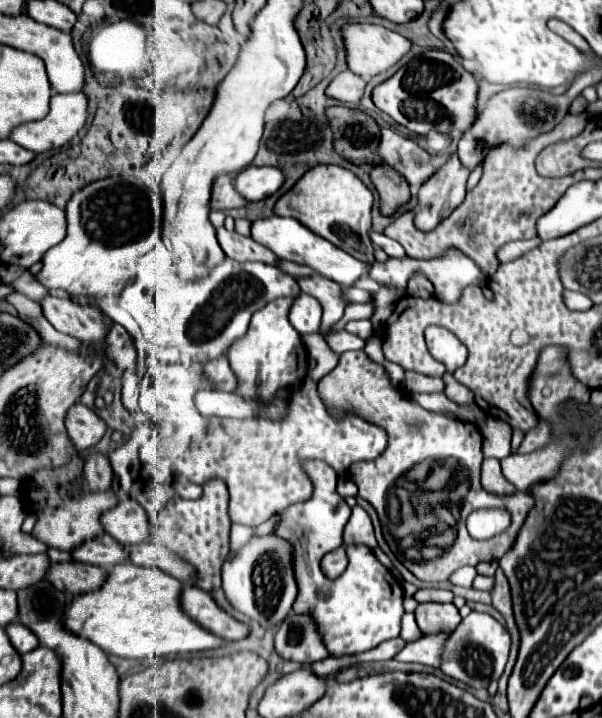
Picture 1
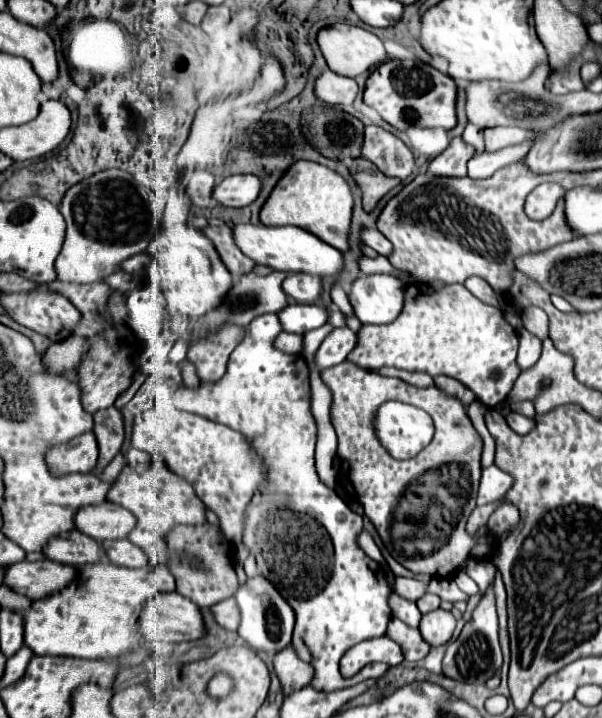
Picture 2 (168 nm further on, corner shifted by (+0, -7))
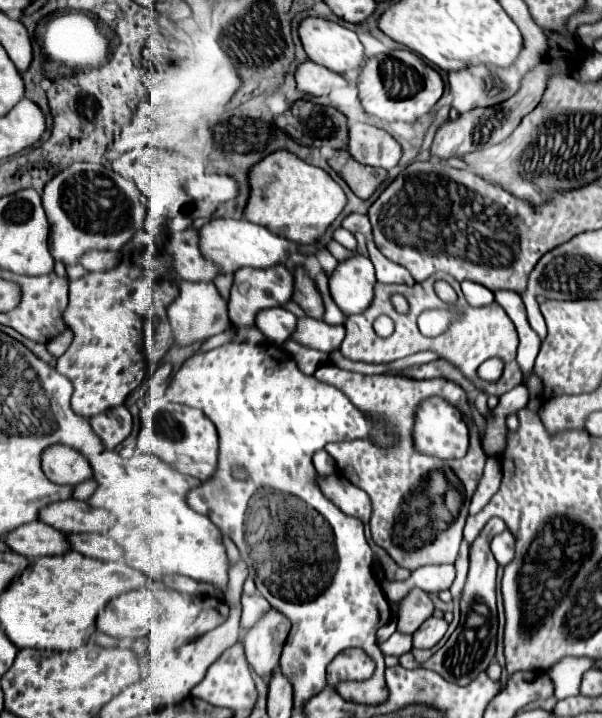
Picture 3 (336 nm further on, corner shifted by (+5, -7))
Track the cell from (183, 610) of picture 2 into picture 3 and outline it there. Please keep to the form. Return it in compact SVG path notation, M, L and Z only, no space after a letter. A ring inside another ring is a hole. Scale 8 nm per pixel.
M148 588L120 594L112 598L104 614L100 614L100 622L96 622L98 632L104 632L118 640L146 636L152 610L154 610L154 596Z

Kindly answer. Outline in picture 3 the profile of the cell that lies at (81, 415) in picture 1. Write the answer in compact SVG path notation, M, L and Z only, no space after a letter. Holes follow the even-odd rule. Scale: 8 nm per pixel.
M52 446L42 456L42 470L46 478L60 486L76 486L92 478L88 460L68 446Z

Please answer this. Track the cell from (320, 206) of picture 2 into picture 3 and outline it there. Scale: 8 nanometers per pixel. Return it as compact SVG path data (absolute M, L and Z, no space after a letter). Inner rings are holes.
M276 150L276 154L268 154L268 158L256 162L248 172L248 182L250 196L244 208L244 218L296 244L312 244L320 240L324 230L346 206L344 190L326 170L300 160L288 150Z

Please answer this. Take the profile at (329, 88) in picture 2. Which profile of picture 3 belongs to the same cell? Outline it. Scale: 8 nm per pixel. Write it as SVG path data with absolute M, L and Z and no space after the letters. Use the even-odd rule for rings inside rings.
M310 60L302 62L296 68L294 78L296 78L296 88L310 96L328 96L334 88L346 86L346 80L340 74L320 64L312 64Z

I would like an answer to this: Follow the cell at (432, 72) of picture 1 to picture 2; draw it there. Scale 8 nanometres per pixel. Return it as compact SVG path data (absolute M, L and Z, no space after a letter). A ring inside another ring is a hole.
M389 60L369 76L365 88L365 104L375 108L379 116L397 130L407 130L411 126L443 130L455 128L455 100L455 80L421 60Z

